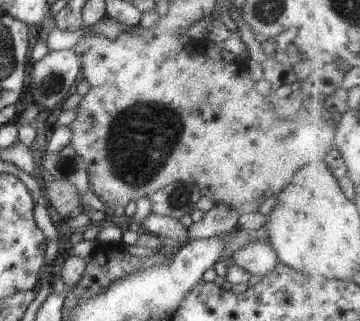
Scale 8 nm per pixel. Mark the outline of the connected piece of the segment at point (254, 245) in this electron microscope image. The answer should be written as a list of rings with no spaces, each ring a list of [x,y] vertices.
[[[249,242],[249,244],[235,250],[231,265],[244,268],[255,276],[265,276],[277,266],[279,260],[276,250],[269,242]]]

